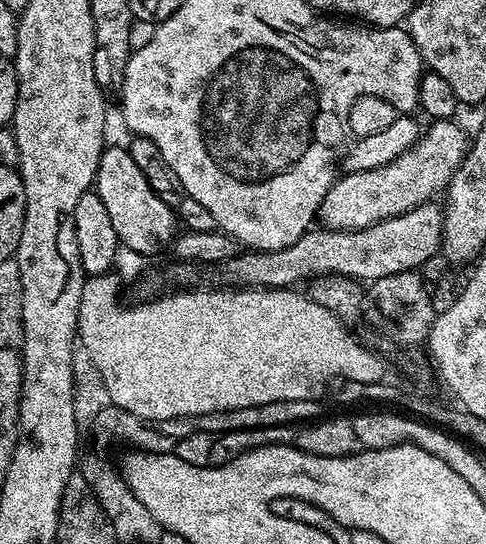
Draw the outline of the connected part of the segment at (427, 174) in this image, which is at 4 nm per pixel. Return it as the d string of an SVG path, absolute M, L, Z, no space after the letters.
M454 119L433 120L429 124L430 128L426 127L415 143L404 153L400 153L400 157L396 157L396 161L392 161L388 165L380 165L380 169L351 171L335 178L334 184L330 186L320 205L316 216L317 222L328 231L355 231L408 213L412 208L418 207L422 203L431 202L435 197L441 196L449 187L456 169L460 169L468 150L468 135L466 139L465 133L456 124Z

